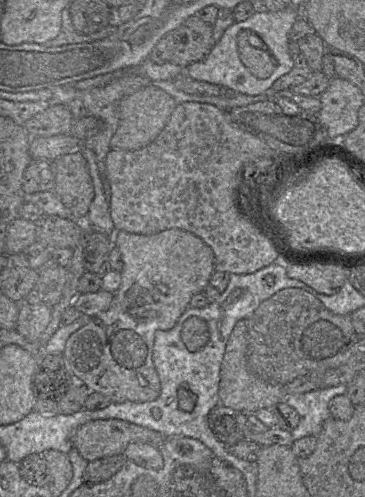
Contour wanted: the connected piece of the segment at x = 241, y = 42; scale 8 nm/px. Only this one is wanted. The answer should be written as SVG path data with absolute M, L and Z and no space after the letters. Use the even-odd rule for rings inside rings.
M243 30L237 38L241 62L258 79L267 79L278 66L278 60L263 39L252 30Z

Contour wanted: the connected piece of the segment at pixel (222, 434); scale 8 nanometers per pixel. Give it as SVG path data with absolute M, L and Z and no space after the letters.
M218 404L209 414L209 426L215 437L231 448L244 440L250 431L245 413Z

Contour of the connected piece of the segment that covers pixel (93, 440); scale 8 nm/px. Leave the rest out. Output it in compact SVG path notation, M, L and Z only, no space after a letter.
M95 420L79 427L72 437L73 447L88 462L106 457L123 455L130 443L147 443L160 448L167 437L157 431L129 423L123 420Z

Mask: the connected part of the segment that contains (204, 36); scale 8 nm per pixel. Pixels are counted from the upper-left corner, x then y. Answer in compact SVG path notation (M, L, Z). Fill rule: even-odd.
M198 15L190 16L175 29L172 62L187 68L207 57L214 45L213 26Z

